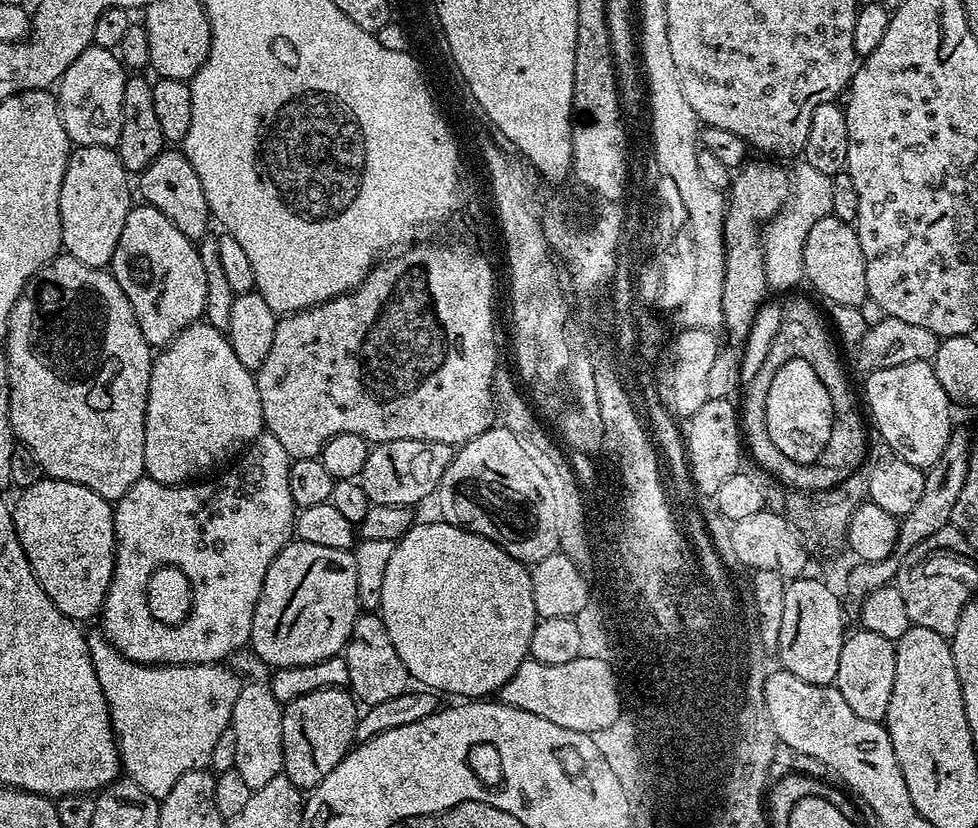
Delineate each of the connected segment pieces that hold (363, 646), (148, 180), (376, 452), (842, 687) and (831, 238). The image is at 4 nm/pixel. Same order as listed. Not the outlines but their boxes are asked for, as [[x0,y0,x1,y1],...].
[[342,614,409,705],[138,147,210,242],[358,440,453,506],[834,630,896,721],[804,215,868,308]]

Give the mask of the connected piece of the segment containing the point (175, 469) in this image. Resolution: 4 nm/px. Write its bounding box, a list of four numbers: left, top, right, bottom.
[144,322,265,484]

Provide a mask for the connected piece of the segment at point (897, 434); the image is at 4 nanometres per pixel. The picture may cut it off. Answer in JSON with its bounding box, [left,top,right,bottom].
[864,362,954,470]

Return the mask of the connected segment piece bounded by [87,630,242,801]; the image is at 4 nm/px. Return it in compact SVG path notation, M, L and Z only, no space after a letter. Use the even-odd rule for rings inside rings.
M89 631L87 633L90 662L94 662L94 674L98 674L98 686L102 686L102 694L108 703L110 718L112 719L112 729L116 735L116 745L120 751L120 762L123 771L126 773L127 779L133 780L138 786L142 786L142 790L146 790L146 794L150 794L154 799L162 801L166 798L166 794L170 794L170 786L174 786L174 782L178 782L178 778L182 778L182 774L190 774L190 770L198 770L199 768L207 769L209 767L210 754L214 754L214 745L216 745L218 738L223 732L229 731L232 723L232 711L234 710L234 704L238 699L239 690L242 685L241 677L237 676L231 667L225 666L223 663L139 664L133 660L127 660L123 654L105 638L103 631L95 631L96 632Z

